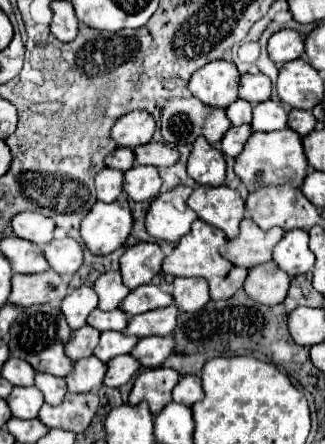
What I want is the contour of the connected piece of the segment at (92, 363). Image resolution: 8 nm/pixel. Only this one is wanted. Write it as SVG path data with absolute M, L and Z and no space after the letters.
M94 356L80 358L74 362L72 372L64 378L68 392L90 392L102 386L102 378L106 374L106 364Z

